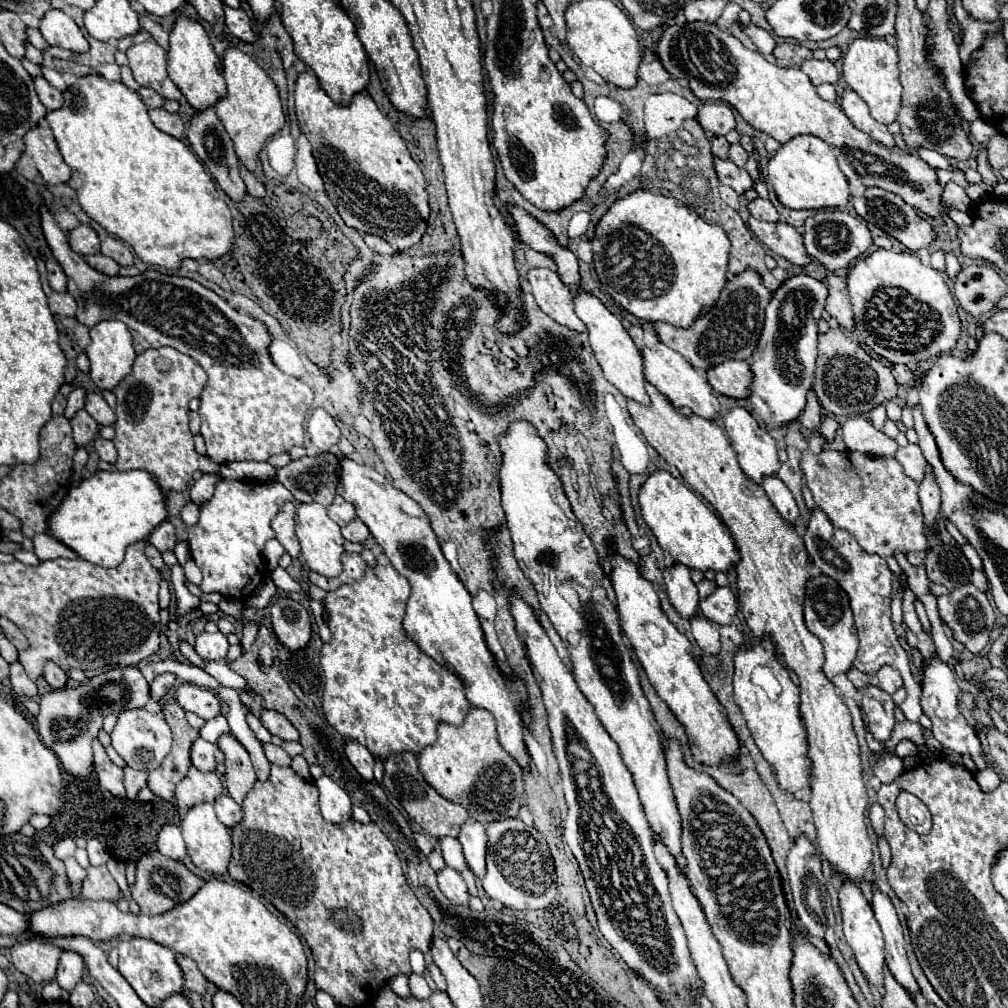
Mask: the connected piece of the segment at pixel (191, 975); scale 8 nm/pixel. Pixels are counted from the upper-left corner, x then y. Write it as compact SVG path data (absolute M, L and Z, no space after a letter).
M177 956L177 962L179 962L179 966L185 974L185 988L191 990L191 992L197 992L199 996L205 996L207 994L207 980L199 972L197 964L187 956Z

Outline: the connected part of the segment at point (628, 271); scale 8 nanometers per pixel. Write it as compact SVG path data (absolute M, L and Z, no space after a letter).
M635 190L631 194L627 194L625 198L619 198L617 202L611 204L611 208L605 212L605 216L597 222L595 226L595 238L591 240L591 246L593 246L593 264L595 264L595 270L597 270L597 276L603 284L603 288L613 296L613 300L625 308L627 312L631 312L633 316L641 318L641 320L647 320L647 322L667 322L667 324L673 324L673 326L679 326L679 328L689 328L699 316L707 314L713 304L719 300L719 294L727 282L727 260L729 260L729 248L731 248L731 242L725 234L725 230L717 224L707 224L703 222L687 204L683 204L681 200L675 200L675 198L667 198L667 196L661 196L661 194L651 194L649 190Z

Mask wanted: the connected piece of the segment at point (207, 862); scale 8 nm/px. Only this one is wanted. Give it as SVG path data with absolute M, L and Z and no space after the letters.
M197 804L183 812L181 832L193 864L211 874L227 874L231 834L217 820L213 804Z

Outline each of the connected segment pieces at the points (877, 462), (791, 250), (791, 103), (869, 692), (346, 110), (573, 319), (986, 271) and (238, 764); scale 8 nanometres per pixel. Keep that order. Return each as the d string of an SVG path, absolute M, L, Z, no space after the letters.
M803 450L801 470L807 488L815 498L817 508L827 514L827 518L835 528L847 530L867 554L877 554L881 558L887 558L887 556L895 556L897 552L903 554L925 552L929 548L929 534L931 536L937 534L935 526L925 528L923 524L923 512L917 498L919 484L909 476L905 476L903 466L893 458L871 458L869 454L853 452L853 450L845 450L845 452L823 450L819 454L813 454L811 450Z
M749 216L749 228L767 248L771 248L791 264L805 266L811 262L803 246L803 236L793 226L785 222L763 222Z
M709 22L669 26L659 36L655 54L669 76L683 84L687 82L699 100L721 100L731 104L747 124L773 136L781 144L799 134L813 134L833 148L839 168L849 180L895 192L929 218L947 214L949 206L941 202L943 188L937 184L935 170L921 158L903 152L897 146L887 148L869 134L857 130L837 102L827 102L817 96L815 86L801 68L781 68L763 54L747 50L729 30Z
M867 686L863 690L861 708L867 716L867 728L871 730L871 734L881 742L889 740L895 726L895 702L891 700L891 696L877 686Z
M307 70L297 78L295 106L301 132L313 146L325 192L345 224L379 236L397 250L417 244L429 218L427 184L403 138L379 112L367 90L353 94L349 106L339 106L325 94L317 76Z
M535 268L529 272L529 284L535 302L545 314L571 330L587 332L587 326L575 316L573 290L561 282L557 272L547 268Z
M989 264L963 266L955 278L955 296L963 310L975 318L991 312L1005 290L1007 284Z
M223 734L217 742L217 746L223 750L225 754L225 784L227 790L231 794L231 798L241 804L247 796L247 792L253 788L257 776L255 770L251 766L251 758L247 754L247 750L231 736L231 734Z

